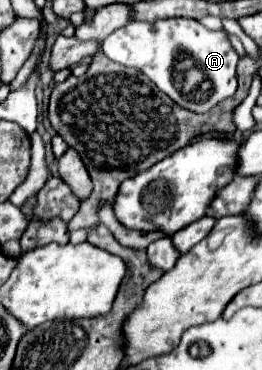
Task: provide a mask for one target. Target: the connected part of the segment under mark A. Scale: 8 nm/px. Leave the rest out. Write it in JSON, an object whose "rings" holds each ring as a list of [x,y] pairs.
{"rings":[[[164,18],[158,22],[130,22],[114,30],[102,42],[104,54],[122,64],[144,72],[176,104],[192,112],[208,112],[220,100],[230,98],[238,87],[236,68],[239,55],[230,46],[226,32],[212,32],[198,20]]]}

